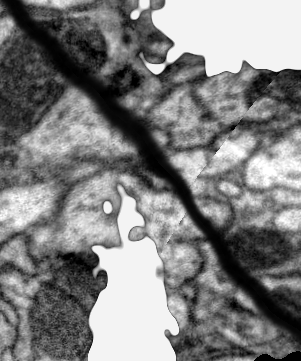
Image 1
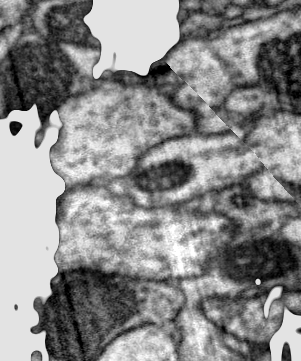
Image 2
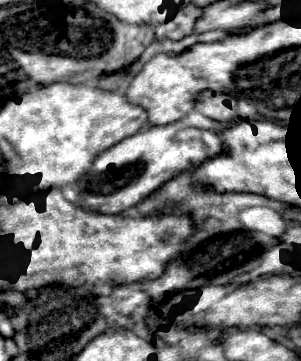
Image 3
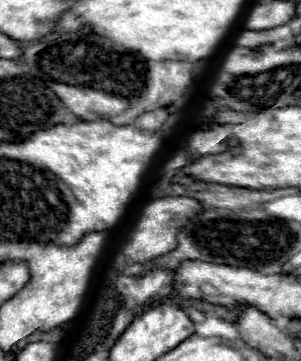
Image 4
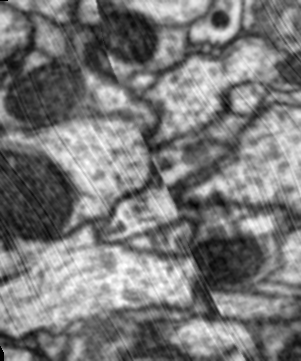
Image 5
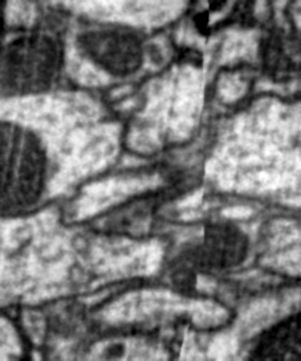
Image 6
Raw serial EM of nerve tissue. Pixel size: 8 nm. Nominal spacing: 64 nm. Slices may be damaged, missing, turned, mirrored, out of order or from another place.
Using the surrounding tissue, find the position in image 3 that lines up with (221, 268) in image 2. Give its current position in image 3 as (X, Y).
(198, 263)

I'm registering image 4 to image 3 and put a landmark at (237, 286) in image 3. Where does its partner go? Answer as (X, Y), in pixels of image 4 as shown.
(274, 276)

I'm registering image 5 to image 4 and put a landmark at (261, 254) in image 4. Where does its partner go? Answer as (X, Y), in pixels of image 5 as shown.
(245, 270)

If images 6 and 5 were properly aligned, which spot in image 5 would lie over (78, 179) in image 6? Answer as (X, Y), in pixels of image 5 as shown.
(103, 205)

